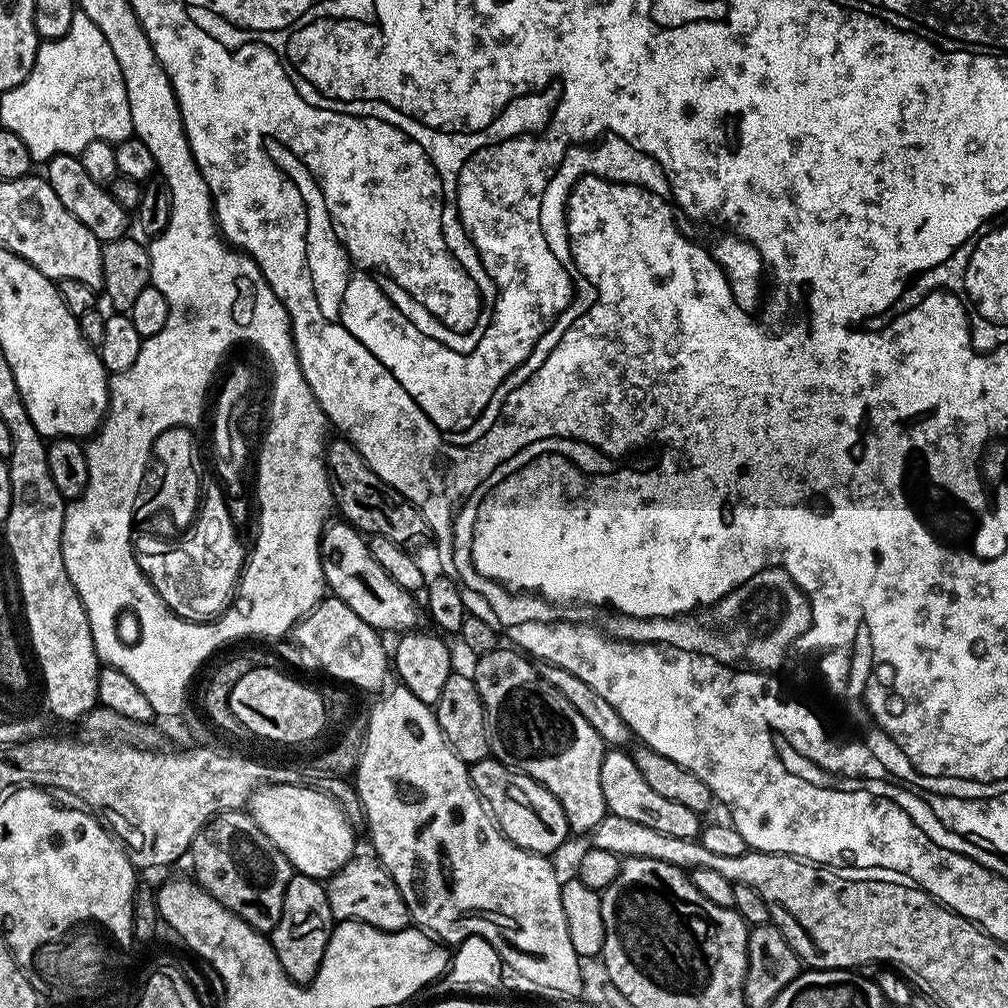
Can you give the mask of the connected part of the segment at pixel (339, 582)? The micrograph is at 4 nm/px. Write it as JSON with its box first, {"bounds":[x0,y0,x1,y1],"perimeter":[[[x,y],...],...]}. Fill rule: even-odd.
{"bounds":[320,522,422,634],"perimeter":[[[347,522],[329,523],[320,535],[320,561],[324,567],[324,582],[327,591],[336,596],[362,622],[366,622],[371,628],[376,629],[381,634],[396,632],[403,634],[415,629],[416,624],[422,620],[422,608],[416,605],[417,597],[411,592],[402,590],[386,570],[382,570],[382,565],[374,559],[374,554],[370,554],[370,546],[365,533],[359,528],[352,527]]]}

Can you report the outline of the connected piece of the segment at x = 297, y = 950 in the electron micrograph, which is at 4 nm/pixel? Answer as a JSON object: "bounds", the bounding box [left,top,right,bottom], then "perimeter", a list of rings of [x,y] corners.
{"bounds":[270,874,334,984],"perimeter":[[[299,874],[293,875],[292,881],[286,886],[282,918],[270,934],[270,939],[278,962],[282,962],[282,970],[286,970],[286,974],[295,984],[311,984],[324,961],[326,946],[334,927],[327,892],[327,887],[321,881]]]}

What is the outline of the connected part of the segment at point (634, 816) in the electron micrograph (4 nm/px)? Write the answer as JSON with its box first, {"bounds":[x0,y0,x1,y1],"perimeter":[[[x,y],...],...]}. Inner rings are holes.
{"bounds":[602,750,702,840],"perimeter":[[[624,750],[605,751],[602,758],[602,798],[606,798],[606,806],[611,815],[627,818],[629,822],[639,822],[641,826],[650,826],[650,830],[658,830],[658,834],[695,840],[702,831],[701,813],[657,794],[646,783],[646,778],[642,778],[631,755]]]}

